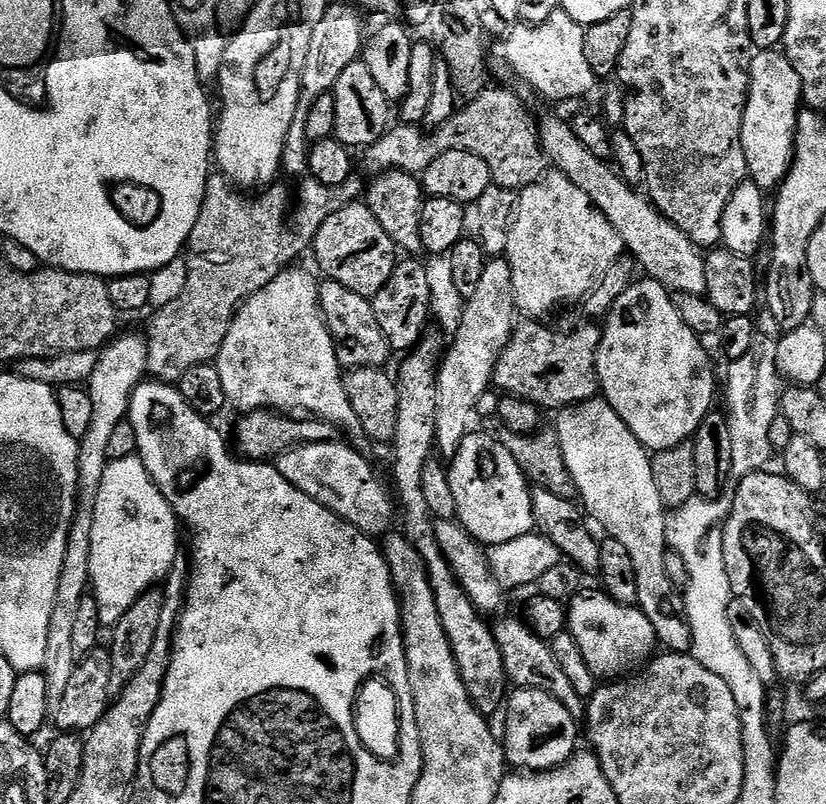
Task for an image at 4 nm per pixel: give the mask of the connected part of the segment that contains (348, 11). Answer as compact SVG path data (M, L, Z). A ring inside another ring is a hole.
M329 3L328 8L318 18L318 26L314 26L314 34L310 34L310 50L306 50L306 66L302 66L300 75L300 97L294 114L294 122L290 122L290 134L286 134L286 146L282 154L281 169L285 173L300 178L308 172L308 151L310 147L306 136L306 118L316 99L331 93L332 88L342 75L342 70L350 66L350 62L361 59L366 31L360 21L361 13L351 3Z

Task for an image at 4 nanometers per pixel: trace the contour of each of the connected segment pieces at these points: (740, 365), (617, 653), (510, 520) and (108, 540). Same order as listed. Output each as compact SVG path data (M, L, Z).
M758 332L751 348L740 359L731 361L726 376L726 417L732 442L730 476L739 480L748 473L763 471L774 456L770 444L770 426L780 414L782 378L777 370L777 339Z
M583 589L570 599L566 611L567 629L578 643L590 672L598 680L610 682L623 677L629 670L645 663L659 645L653 623L639 607L620 604L602 590Z
M473 430L451 457L448 468L450 490L454 490L456 520L472 539L484 546L510 542L533 531L532 492L524 471L514 462L514 454L499 439Z
M139 455L109 460L102 474L102 486L94 502L94 526L90 529L90 568L88 583L91 599L95 600L104 626L115 626L118 618L142 598L149 588L157 587L174 566L180 548L180 532L175 510L152 481Z

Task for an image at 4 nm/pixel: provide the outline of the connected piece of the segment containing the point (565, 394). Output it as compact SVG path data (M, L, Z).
M525 319L525 324L517 323L512 329L512 337L502 350L502 354L496 363L494 384L501 393L516 396L518 399L532 403L541 410L553 408L559 410L568 407L569 404L581 404L593 399L597 395L596 383L596 351L600 345L600 332L568 332L563 336L560 332L551 332L543 328L543 323L535 319Z

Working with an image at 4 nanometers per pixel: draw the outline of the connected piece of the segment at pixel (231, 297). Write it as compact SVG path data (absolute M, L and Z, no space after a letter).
M223 174L209 175L206 182L206 194L202 202L202 210L198 214L198 222L194 222L194 230L190 234L186 248L186 259L188 262L188 277L186 278L185 289L174 302L170 302L168 306L162 306L155 309L151 313L152 321L148 324L148 332L146 331L146 339L148 341L148 376L155 378L160 382L178 382L182 378L182 374L186 374L186 370L190 370L199 364L206 364L215 361L217 354L220 353L222 342L226 338L228 328L232 324L232 319L236 317L236 309L241 303L252 296L258 290L262 290L262 286L266 286L270 282L274 282L274 278L278 273L283 272L289 267L290 262L296 262L304 251L311 249L316 242L316 235L322 226L322 222L326 222L326 218L330 218L330 214L338 214L338 210L342 210L346 206L357 203L361 199L362 193L365 191L365 181L362 182L358 178L359 175L353 174L346 178L346 182L342 185L328 186L313 178L304 178L299 181L300 184L300 201L296 204L296 224L292 224L288 228L288 192L280 185L280 182L273 183L271 186L263 189L259 194L251 200L251 195L245 194L241 189L237 188L227 176Z

